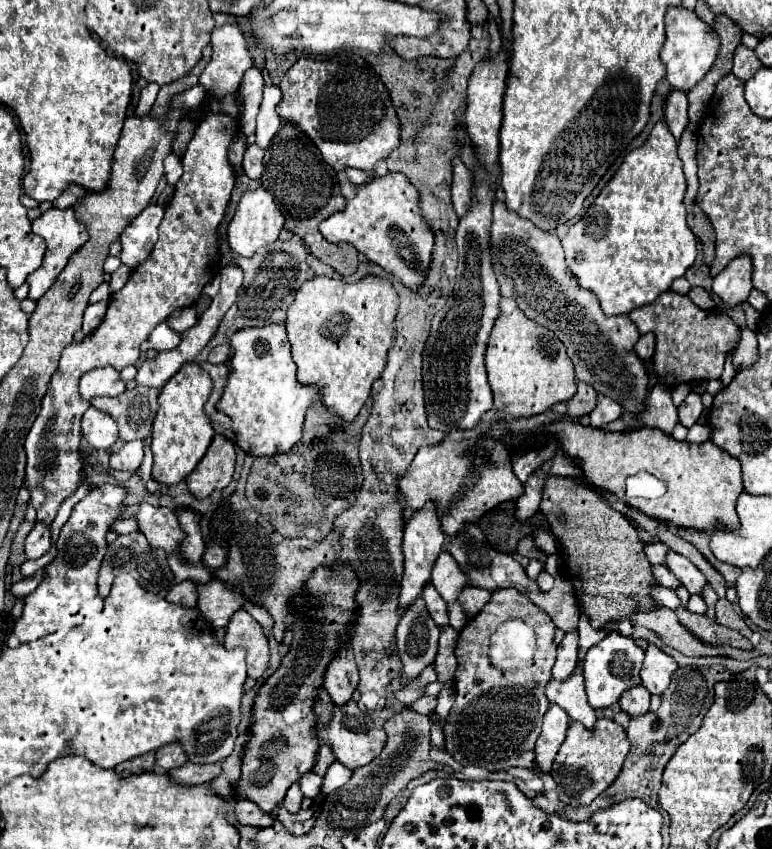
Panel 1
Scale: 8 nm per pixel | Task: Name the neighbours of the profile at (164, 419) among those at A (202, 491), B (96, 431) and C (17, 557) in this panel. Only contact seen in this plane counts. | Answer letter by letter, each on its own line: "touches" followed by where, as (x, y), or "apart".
A: touches (202, 457)
B: apart
C: apart

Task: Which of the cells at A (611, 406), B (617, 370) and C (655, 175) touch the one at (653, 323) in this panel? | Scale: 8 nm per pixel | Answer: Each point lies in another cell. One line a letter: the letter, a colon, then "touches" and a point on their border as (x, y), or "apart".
A: apart
B: touches (635, 324)
C: touches (649, 302)

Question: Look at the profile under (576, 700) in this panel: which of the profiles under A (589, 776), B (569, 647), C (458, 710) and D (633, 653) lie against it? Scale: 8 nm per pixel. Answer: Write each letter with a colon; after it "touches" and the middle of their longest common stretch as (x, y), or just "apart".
A: touches (585, 725)
B: touches (562, 679)
C: touches (545, 693)
D: touches (586, 693)

